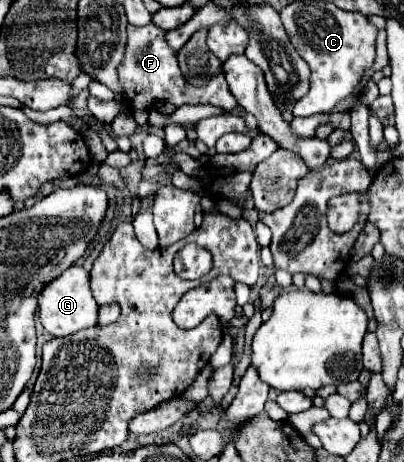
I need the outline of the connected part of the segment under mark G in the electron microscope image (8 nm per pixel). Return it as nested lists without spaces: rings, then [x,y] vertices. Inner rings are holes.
[[[79,264],[69,266],[61,276],[57,276],[53,282],[49,282],[49,286],[45,286],[45,290],[41,290],[41,294],[37,294],[37,316],[43,324],[43,328],[51,336],[69,336],[73,332],[95,326],[97,310],[99,310],[99,306],[93,300],[91,290],[89,290],[89,272]]]

